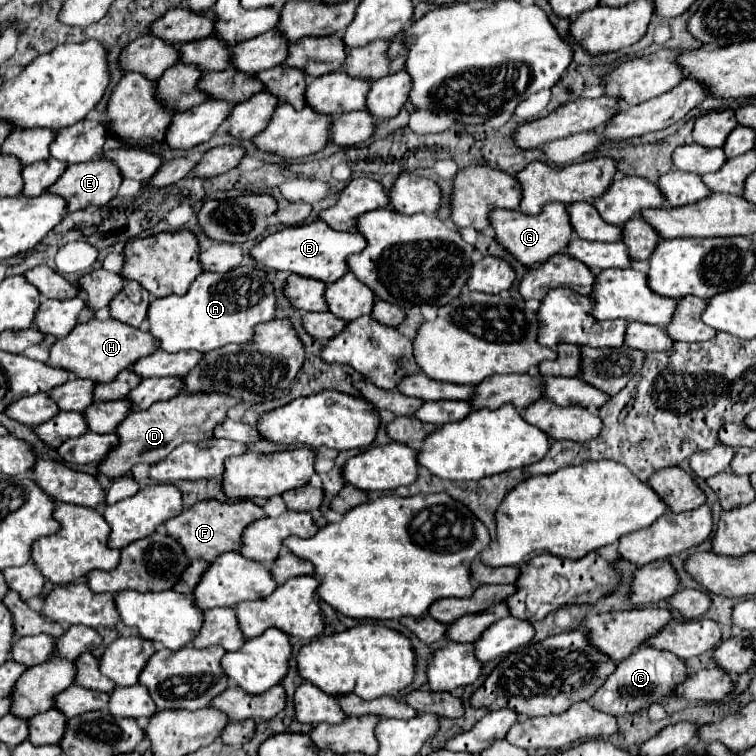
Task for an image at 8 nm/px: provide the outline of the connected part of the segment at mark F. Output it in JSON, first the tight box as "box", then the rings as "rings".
{"box":[165,499,267,563],"rings":[[[203,499],[197,501],[193,507],[185,509],[181,515],[169,519],[165,523],[165,531],[175,535],[175,539],[183,545],[189,559],[203,559],[213,563],[219,555],[227,551],[239,551],[243,547],[243,531],[257,519],[267,517],[265,509],[255,505],[249,499],[241,499],[235,503],[221,503],[217,499]]]}

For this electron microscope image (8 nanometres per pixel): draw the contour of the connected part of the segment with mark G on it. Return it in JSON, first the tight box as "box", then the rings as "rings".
{"box":[491,203,571,267],"rings":[[[549,203],[543,209],[543,215],[523,215],[521,211],[507,211],[507,209],[495,209],[491,213],[491,225],[495,229],[497,241],[511,251],[523,265],[535,267],[539,263],[545,263],[551,255],[557,255],[567,249],[567,243],[571,241],[571,221],[567,219],[567,205],[563,203]]]}

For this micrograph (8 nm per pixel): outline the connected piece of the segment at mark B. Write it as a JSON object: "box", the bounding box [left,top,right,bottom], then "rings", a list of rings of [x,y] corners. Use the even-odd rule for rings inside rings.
{"box":[251,219,367,283],"rings":[[[319,219],[309,225],[285,227],[277,233],[267,235],[261,243],[257,243],[251,249],[251,257],[267,269],[291,271],[291,273],[299,273],[303,277],[333,283],[333,281],[341,279],[343,273],[347,273],[347,257],[363,251],[365,245],[367,243],[365,243],[363,235],[359,235],[359,231],[335,231]]]}

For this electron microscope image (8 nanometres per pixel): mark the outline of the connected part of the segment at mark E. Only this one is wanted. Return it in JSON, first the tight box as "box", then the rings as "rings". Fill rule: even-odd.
{"box":[47,159,123,213],"rings":[[[93,159],[69,165],[47,193],[63,195],[63,199],[67,199],[67,211],[73,213],[87,207],[107,205],[115,197],[121,181],[123,179],[115,163],[107,159]]]}

